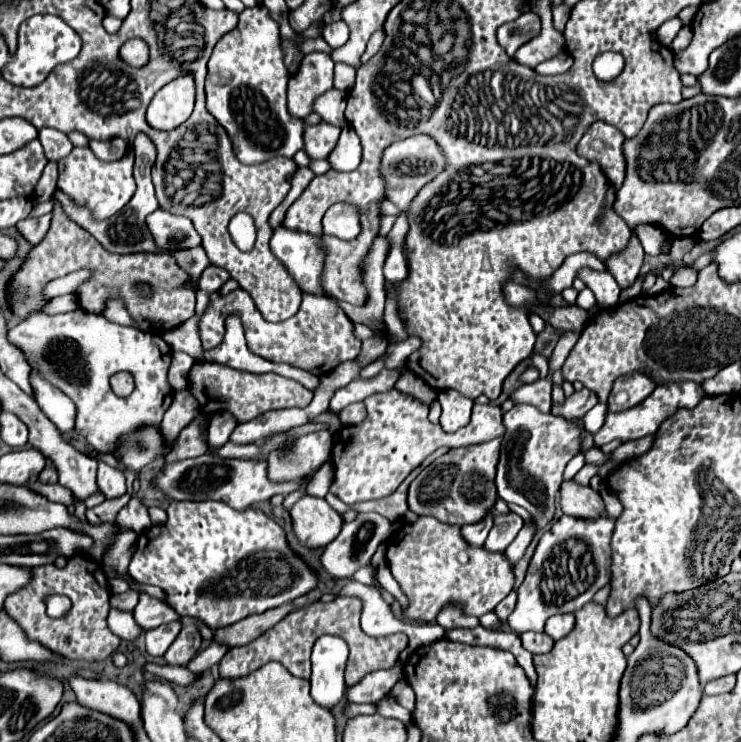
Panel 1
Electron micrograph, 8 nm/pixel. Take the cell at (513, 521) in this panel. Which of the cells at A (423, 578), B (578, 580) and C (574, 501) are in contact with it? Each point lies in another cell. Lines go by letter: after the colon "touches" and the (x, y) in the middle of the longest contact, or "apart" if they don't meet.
A: touches (491, 551)
B: apart
C: apart

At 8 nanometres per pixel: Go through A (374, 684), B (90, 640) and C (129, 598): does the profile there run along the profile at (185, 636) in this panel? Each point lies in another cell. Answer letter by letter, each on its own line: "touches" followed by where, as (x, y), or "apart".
A: apart
B: apart
C: apart

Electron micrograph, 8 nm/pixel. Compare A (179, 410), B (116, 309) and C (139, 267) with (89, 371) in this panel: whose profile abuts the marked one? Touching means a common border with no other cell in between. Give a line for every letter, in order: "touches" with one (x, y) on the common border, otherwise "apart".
A: touches (166, 409)
B: touches (118, 322)
C: touches (148, 332)

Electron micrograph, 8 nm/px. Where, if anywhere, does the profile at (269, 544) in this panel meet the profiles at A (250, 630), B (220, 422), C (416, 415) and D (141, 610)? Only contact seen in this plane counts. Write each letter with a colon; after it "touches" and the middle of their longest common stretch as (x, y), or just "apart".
A: touches (253, 614)
B: apart
C: apart
D: touches (174, 609)

